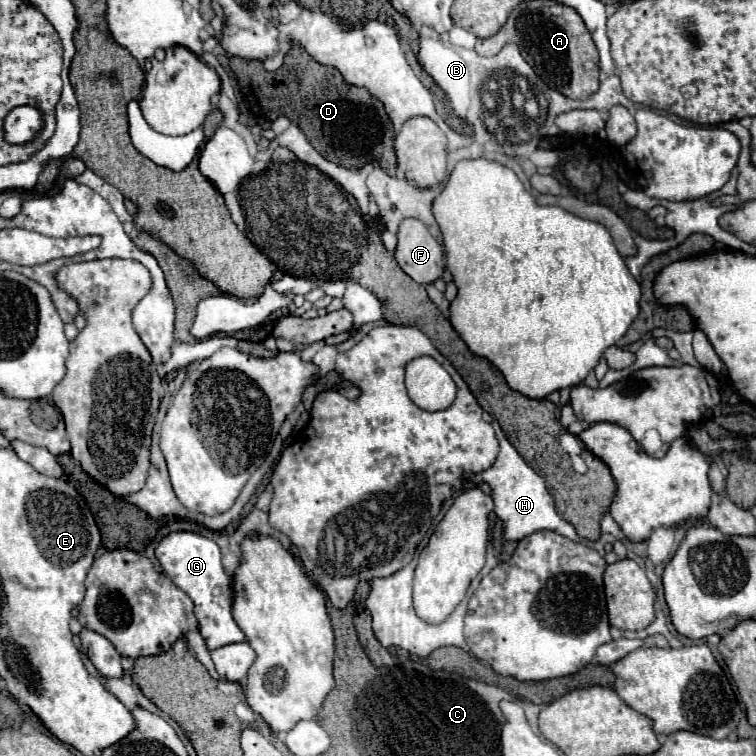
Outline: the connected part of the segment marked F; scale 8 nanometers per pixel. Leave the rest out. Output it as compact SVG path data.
M407 218L399 224L395 260L417 284L431 284L443 274L443 248L421 220Z

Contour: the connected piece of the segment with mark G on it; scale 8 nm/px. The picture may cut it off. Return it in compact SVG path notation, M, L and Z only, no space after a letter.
M173 532L159 542L155 552L165 576L169 576L173 584L179 586L193 600L195 616L199 620L199 632L205 638L207 650L215 650L233 642L243 642L245 634L231 616L231 578L225 574L221 566L219 546L213 540L199 534Z

